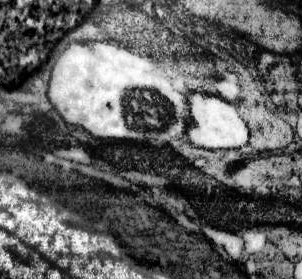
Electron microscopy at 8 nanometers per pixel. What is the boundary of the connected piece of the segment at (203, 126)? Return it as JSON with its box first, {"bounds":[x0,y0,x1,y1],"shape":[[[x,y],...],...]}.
{"bounds":[186,92,248,150],"shape":[[[188,92],[186,94],[188,104],[188,126],[186,126],[186,138],[206,150],[226,150],[226,148],[240,148],[248,142],[248,126],[236,112],[236,108],[228,102],[224,102],[220,96],[206,94],[206,92]]]}

